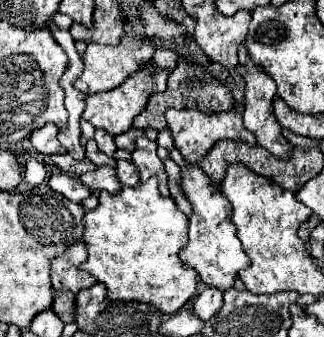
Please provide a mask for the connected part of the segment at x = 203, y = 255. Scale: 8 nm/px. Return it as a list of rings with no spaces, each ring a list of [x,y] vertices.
[[[187,164],[181,170],[181,174],[183,174],[183,190],[185,190],[189,202],[193,204],[193,216],[189,218],[189,244],[181,250],[179,256],[181,256],[181,260],[183,260],[183,264],[187,268],[193,268],[199,274],[199,278],[201,278],[201,282],[205,286],[211,286],[211,288],[217,288],[217,290],[225,292],[225,290],[233,288],[235,278],[239,276],[239,272],[249,266],[249,256],[241,248],[241,242],[237,238],[237,228],[233,228],[233,220],[231,220],[231,214],[229,214],[229,206],[231,204],[221,192],[217,192],[215,186],[209,184],[207,176],[197,166]]]

